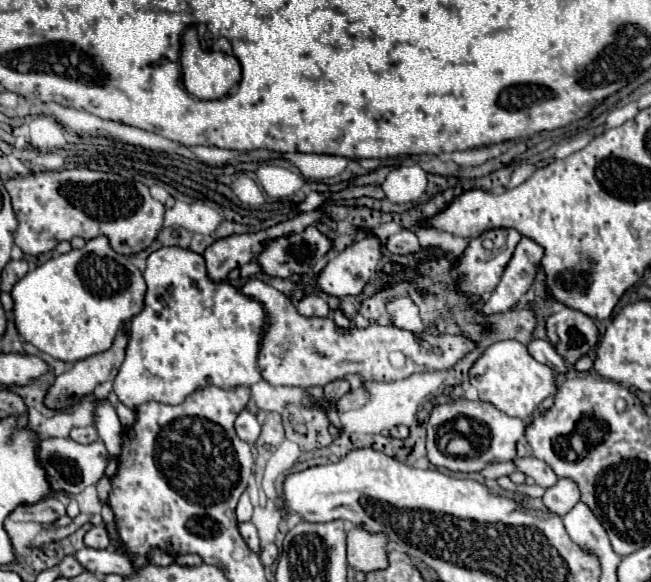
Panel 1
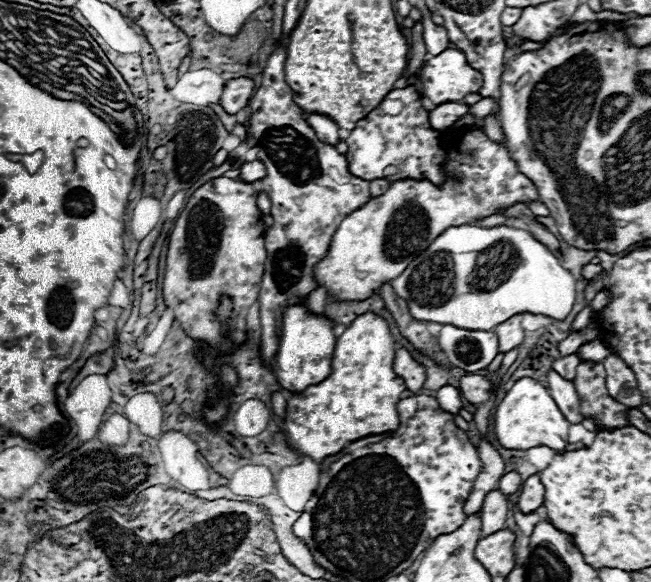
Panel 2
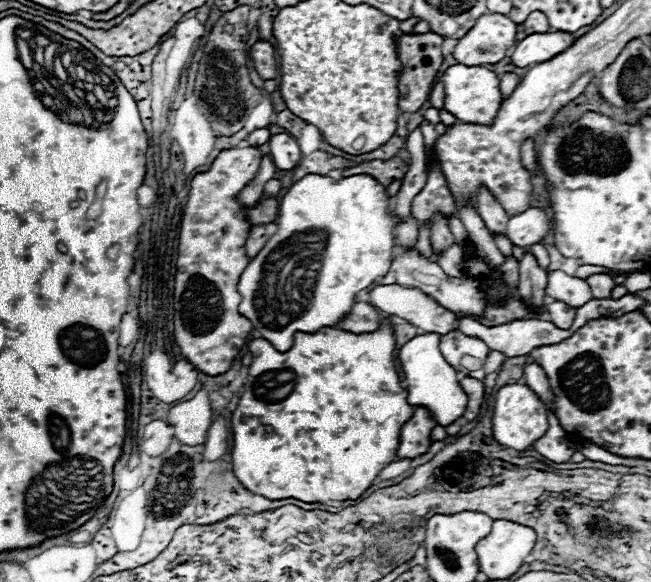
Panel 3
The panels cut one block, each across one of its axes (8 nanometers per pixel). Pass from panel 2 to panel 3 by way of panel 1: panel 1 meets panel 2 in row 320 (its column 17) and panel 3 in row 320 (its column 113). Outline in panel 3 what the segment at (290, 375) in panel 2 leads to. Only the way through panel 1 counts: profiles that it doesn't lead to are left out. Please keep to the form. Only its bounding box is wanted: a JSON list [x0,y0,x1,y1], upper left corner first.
[238,174,392,352]

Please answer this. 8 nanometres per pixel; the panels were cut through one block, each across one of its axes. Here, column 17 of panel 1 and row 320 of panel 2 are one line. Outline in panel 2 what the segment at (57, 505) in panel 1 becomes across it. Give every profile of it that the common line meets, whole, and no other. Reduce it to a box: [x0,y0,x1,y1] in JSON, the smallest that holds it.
[494,316,524,354]

